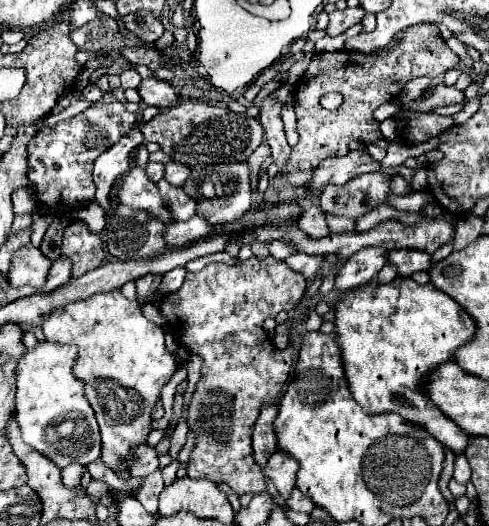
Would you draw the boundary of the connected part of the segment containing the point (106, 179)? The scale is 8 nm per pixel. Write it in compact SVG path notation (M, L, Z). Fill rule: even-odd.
M131 129L131 133L123 141L119 141L119 145L113 145L95 159L95 167L93 167L93 183L97 187L95 201L101 205L103 211L109 211L113 207L111 203L113 185L121 177L121 173L129 171L127 155L131 149L135 149L141 143L143 143L141 131Z

